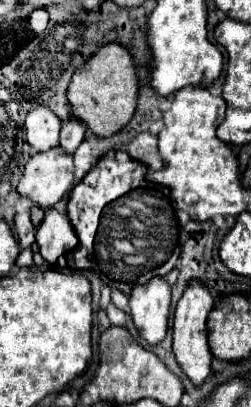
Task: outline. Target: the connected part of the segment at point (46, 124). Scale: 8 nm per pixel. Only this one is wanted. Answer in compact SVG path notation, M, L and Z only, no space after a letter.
M37 106L25 118L27 142L35 152L45 152L59 144L61 120L49 106Z

